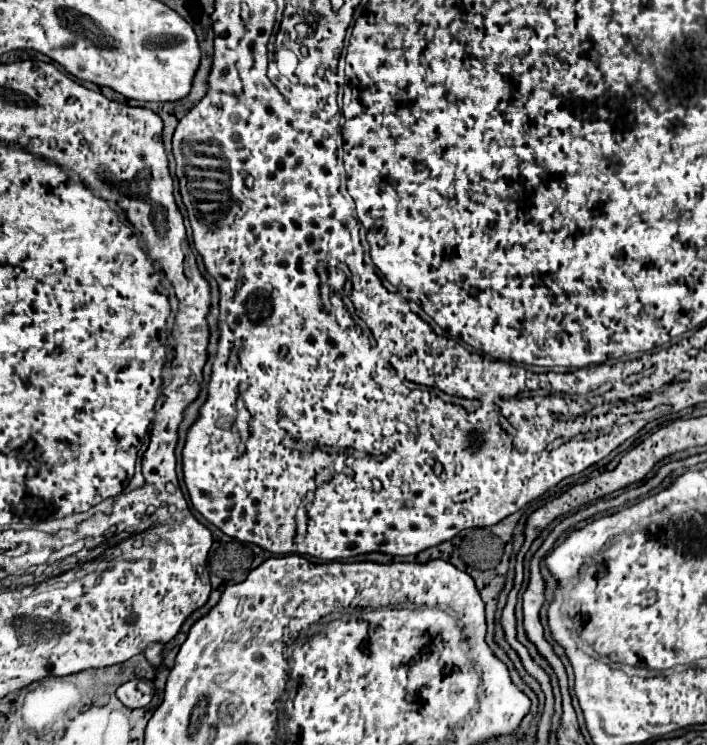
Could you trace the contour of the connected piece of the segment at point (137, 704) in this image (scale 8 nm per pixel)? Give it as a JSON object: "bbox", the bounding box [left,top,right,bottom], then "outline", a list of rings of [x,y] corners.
{"bbox":[116,680,152,708],"outline":[[[130,680],[130,682],[122,684],[122,686],[116,690],[118,700],[120,700],[124,706],[128,706],[128,708],[144,708],[144,706],[148,706],[150,700],[152,700],[152,696],[142,694],[142,692],[136,688],[136,684],[138,684],[138,680]]]}

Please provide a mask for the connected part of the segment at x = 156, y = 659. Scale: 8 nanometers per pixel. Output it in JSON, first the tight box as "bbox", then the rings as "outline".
{"bbox":[144,642,164,668],"outline":[[[156,642],[156,644],[150,644],[150,646],[144,650],[144,656],[146,656],[146,660],[148,660],[154,668],[162,668],[162,652],[164,652],[164,644]]]}

